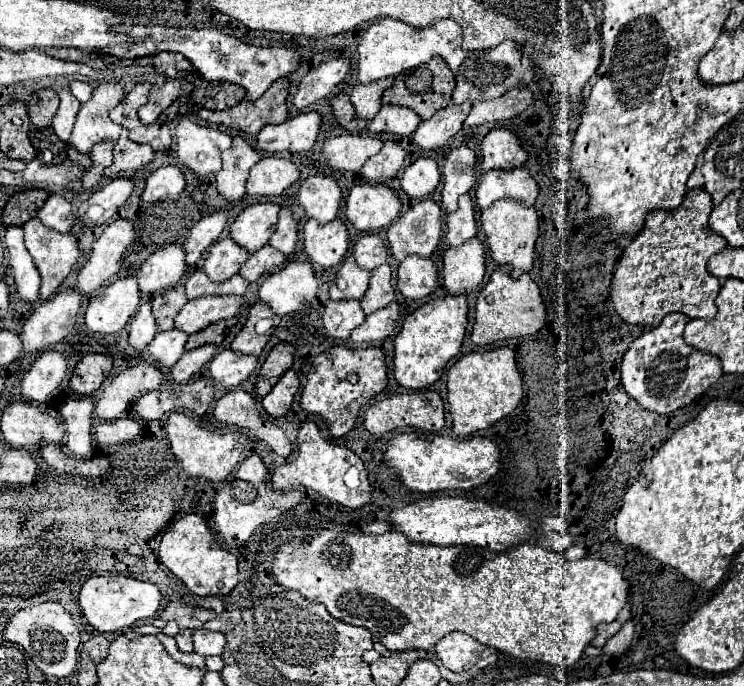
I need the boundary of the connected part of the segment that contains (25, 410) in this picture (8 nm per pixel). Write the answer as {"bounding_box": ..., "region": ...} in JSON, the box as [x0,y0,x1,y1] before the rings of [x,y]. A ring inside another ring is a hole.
{"bounding_box":[1,402,63,450],"region":[[[17,402],[5,408],[1,416],[1,434],[11,448],[33,450],[45,444],[59,444],[63,428],[41,408]]]}

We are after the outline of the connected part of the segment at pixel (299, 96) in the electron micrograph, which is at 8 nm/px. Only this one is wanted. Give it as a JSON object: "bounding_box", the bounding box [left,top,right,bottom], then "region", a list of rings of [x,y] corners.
{"bounding_box":[293,58,349,110],"region":[[[333,58],[323,62],[319,68],[311,70],[297,86],[293,96],[293,106],[305,110],[309,104],[325,98],[349,72],[349,62],[343,58]]]}

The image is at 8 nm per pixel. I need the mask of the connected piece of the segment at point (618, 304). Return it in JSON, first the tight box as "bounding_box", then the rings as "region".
{"bounding_box":[611,188,727,326],"region":[[[695,188],[685,194],[679,208],[653,210],[647,216],[643,230],[623,250],[611,282],[611,302],[625,322],[657,326],[669,312],[703,320],[717,314],[715,298],[721,284],[719,278],[707,272],[707,260],[723,250],[727,242],[707,224],[711,208],[713,200],[707,190]]]}

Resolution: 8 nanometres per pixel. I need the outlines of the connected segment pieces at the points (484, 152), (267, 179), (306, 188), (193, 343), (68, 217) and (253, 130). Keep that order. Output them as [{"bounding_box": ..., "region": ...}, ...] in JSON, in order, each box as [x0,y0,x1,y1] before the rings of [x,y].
[{"bounding_box":[481,130,527,172],"region":[[[491,130],[481,142],[481,172],[491,168],[495,170],[513,170],[527,160],[527,152],[519,146],[511,130]]]},{"bounding_box":[247,156,299,196],"region":[[[265,156],[251,168],[247,178],[247,194],[281,196],[297,180],[299,170],[293,162],[277,156]]]},{"bounding_box":[299,176,341,224],"region":[[[311,176],[299,188],[299,204],[307,218],[327,224],[337,216],[341,202],[341,188],[329,176]]]},{"bounding_box":[185,322,225,350],"region":[[[217,322],[217,324],[207,326],[201,332],[191,334],[187,344],[185,344],[185,350],[193,350],[193,348],[199,348],[205,344],[217,344],[219,346],[223,342],[223,338],[225,338],[225,322]]]},{"bounding_box":[37,196,73,232],"region":[[[49,196],[47,202],[39,208],[37,218],[41,224],[57,230],[57,232],[69,232],[73,226],[73,214],[71,214],[71,204],[61,198],[61,196]]]},{"bounding_box":[199,78,289,136],"region":[[[287,78],[275,80],[269,90],[253,102],[239,102],[227,110],[201,110],[199,116],[213,124],[223,124],[231,130],[239,130],[245,134],[255,136],[267,124],[279,124],[287,118],[289,110],[285,98],[289,94]]]}]

